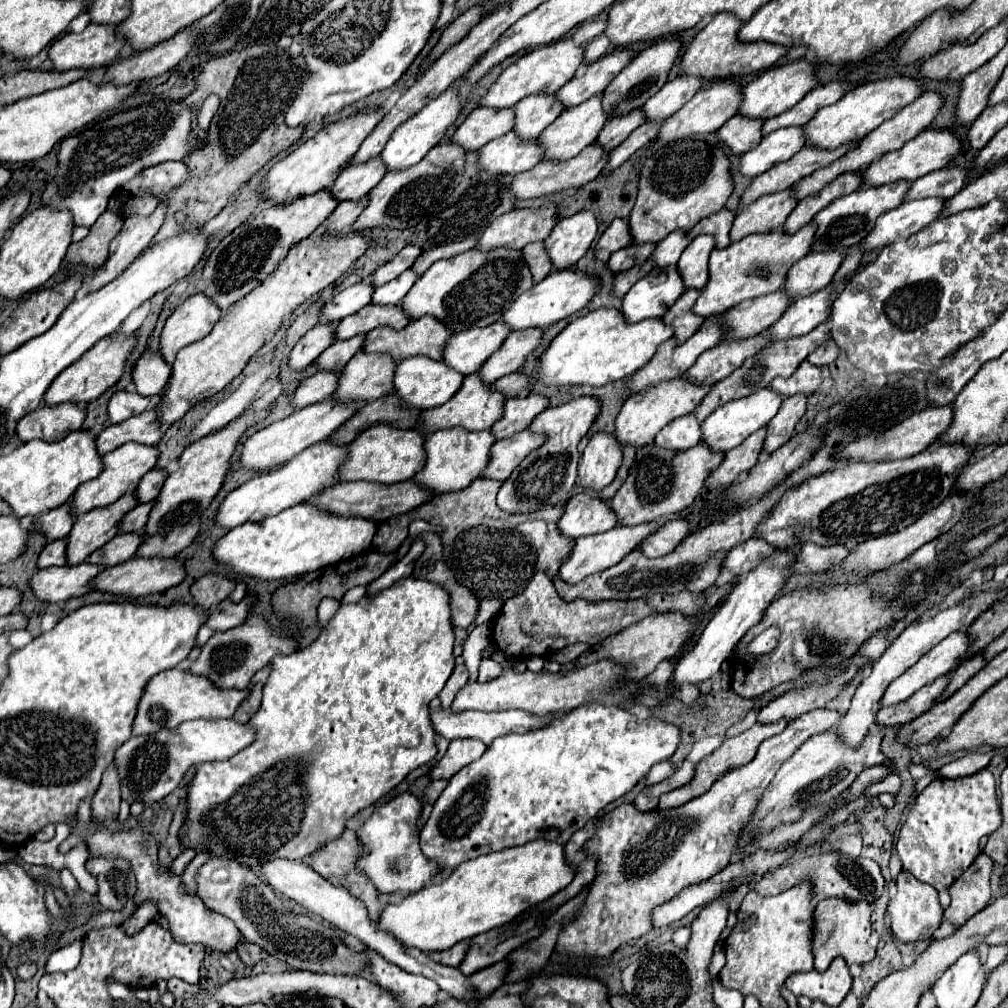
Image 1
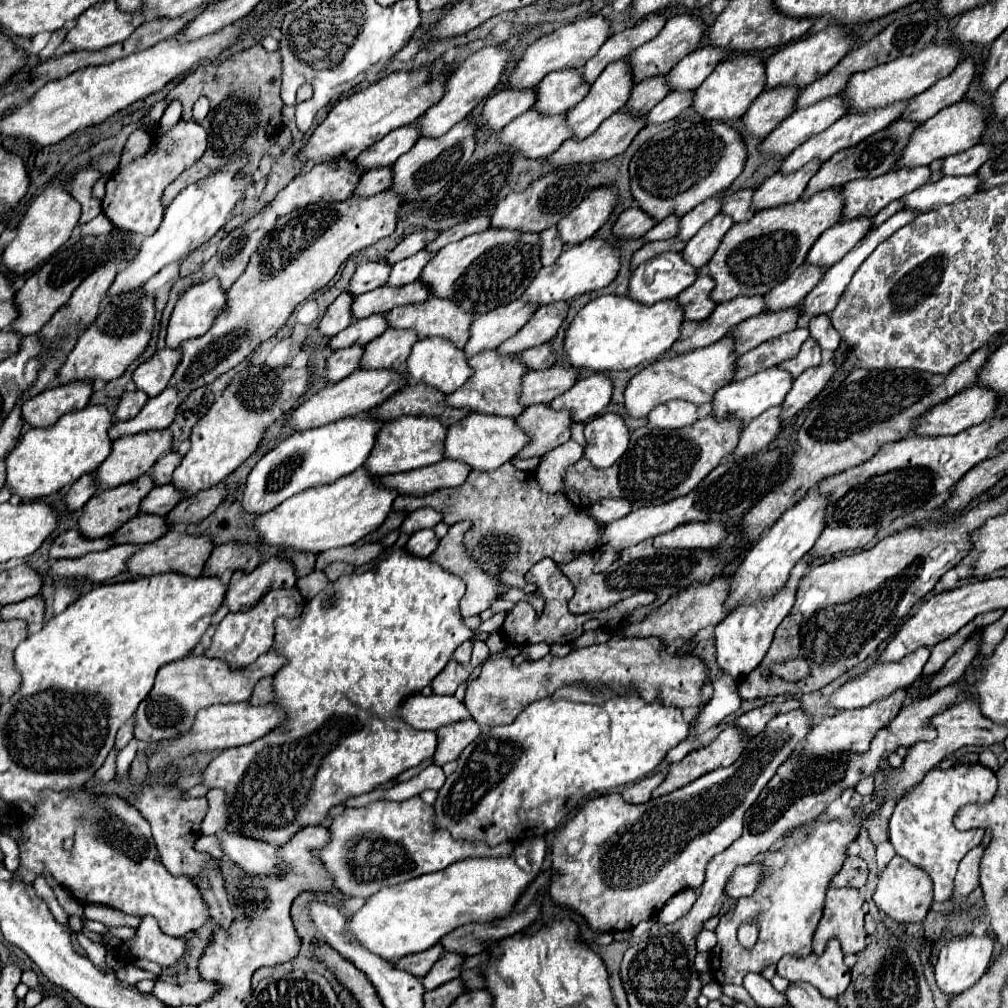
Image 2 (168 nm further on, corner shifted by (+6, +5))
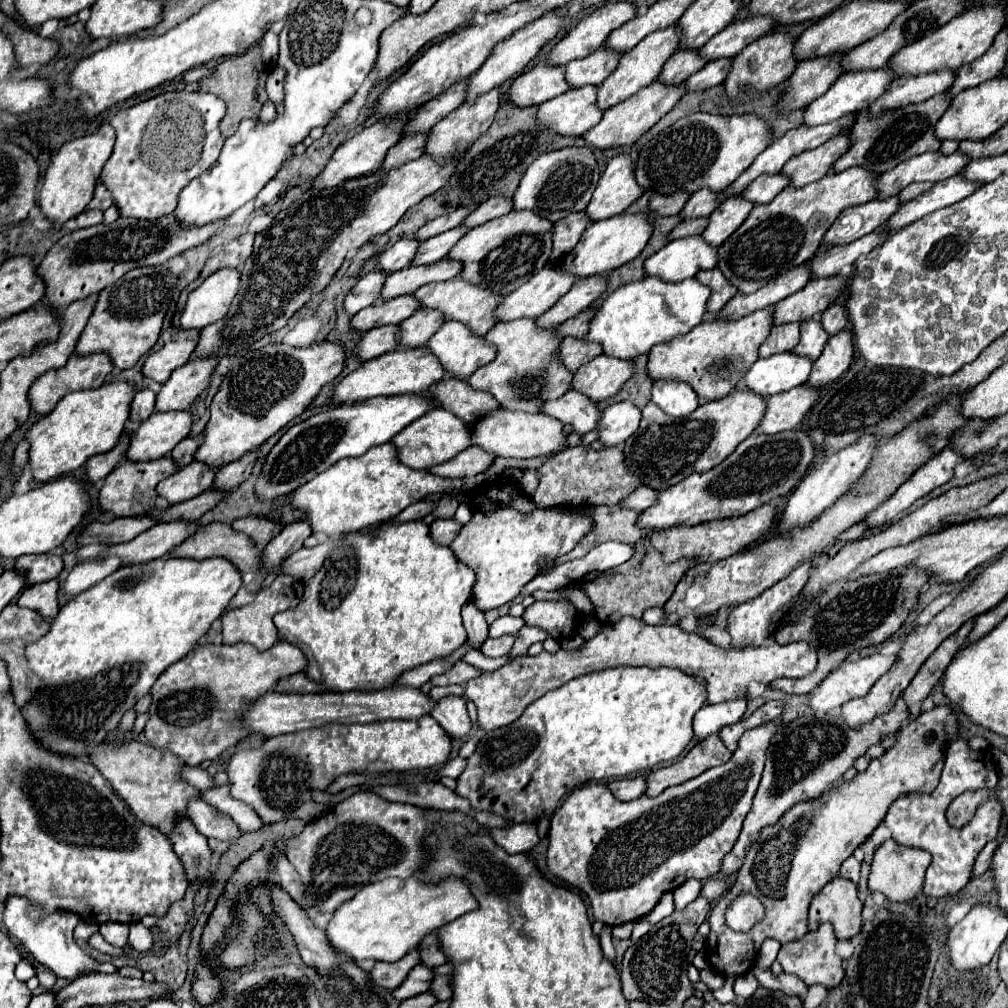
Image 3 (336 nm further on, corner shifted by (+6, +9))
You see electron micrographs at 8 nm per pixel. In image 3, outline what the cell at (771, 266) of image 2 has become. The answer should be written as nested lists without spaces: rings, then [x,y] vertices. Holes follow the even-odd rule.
[[[853,166],[843,172],[829,172],[829,176],[807,184],[803,188],[785,186],[769,204],[755,206],[749,218],[719,246],[717,268],[723,276],[739,288],[743,294],[757,292],[769,280],[775,280],[783,272],[799,266],[819,248],[825,232],[837,220],[837,216],[851,206],[865,204],[877,198],[875,172]]]

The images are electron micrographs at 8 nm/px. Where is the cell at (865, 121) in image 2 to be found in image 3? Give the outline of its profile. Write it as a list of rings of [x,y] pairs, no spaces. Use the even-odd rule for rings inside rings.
[[[939,70],[939,72],[927,72],[921,76],[907,76],[907,78],[897,78],[891,88],[877,100],[873,102],[867,110],[873,114],[879,114],[883,110],[893,110],[901,108],[907,104],[923,102],[939,92],[945,92],[951,88],[951,82],[955,80],[955,70]]]

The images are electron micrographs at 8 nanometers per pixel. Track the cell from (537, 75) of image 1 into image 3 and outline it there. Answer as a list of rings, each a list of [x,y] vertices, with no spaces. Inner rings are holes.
[[[607,2],[587,18],[577,22],[577,26],[571,28],[567,36],[555,44],[553,52],[549,54],[549,62],[565,66],[571,60],[593,54],[605,44],[615,28],[629,22],[635,14],[637,6],[633,2]]]

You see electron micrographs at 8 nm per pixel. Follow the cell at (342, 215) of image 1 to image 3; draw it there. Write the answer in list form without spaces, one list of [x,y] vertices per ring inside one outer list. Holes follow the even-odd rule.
[[[417,132],[413,136],[405,136],[397,146],[393,146],[387,152],[383,168],[389,170],[389,168],[395,168],[399,164],[419,158],[425,152],[425,136],[429,136],[429,132]]]

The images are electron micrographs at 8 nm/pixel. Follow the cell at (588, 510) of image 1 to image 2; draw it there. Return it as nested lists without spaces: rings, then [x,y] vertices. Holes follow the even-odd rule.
[[[615,498],[615,500],[599,500],[595,504],[591,504],[587,508],[587,514],[589,516],[595,516],[595,518],[603,518],[599,520],[601,524],[607,524],[607,522],[613,522],[613,520],[619,520],[621,516],[627,516],[631,512],[631,504],[623,498]]]

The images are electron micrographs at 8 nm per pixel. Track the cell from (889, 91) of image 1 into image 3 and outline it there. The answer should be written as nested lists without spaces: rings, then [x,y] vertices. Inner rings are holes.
[[[981,4],[981,6],[969,8],[963,14],[951,18],[941,28],[937,28],[931,36],[925,36],[921,42],[901,48],[891,58],[889,64],[893,64],[893,68],[897,68],[897,76],[917,76],[917,74],[935,72],[939,68],[951,68],[951,70],[959,68],[967,62],[977,60],[991,48],[997,32],[1005,26],[1005,20],[1007,20],[1007,14],[1005,14],[1003,4],[993,4],[993,6]]]

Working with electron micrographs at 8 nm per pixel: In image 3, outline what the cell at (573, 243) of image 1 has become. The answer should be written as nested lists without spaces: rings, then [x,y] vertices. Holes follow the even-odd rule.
[[[617,154],[609,160],[605,172],[599,178],[597,190],[587,206],[591,222],[605,220],[625,212],[645,190],[635,180],[633,160],[627,154]]]

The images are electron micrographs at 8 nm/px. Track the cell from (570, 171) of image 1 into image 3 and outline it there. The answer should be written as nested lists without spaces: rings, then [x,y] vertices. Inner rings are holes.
[[[655,80],[653,84],[645,86],[643,90],[639,90],[637,94],[633,94],[631,98],[627,98],[625,102],[619,102],[615,106],[611,106],[609,110],[605,110],[603,120],[591,128],[587,134],[583,134],[587,146],[591,148],[615,148],[615,146],[627,146],[639,140],[639,136],[643,136],[651,126],[655,126],[669,110],[673,110],[673,106],[683,98],[681,92],[681,84],[677,86],[665,86],[665,82]]]

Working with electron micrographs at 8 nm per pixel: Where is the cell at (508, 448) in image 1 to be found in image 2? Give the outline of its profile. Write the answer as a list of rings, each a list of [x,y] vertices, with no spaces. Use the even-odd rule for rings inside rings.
[[[549,404],[529,406],[519,418],[515,418],[515,422],[529,436],[529,444],[525,444],[525,448],[513,460],[543,456],[571,438],[569,428],[573,422],[569,412],[551,410]]]

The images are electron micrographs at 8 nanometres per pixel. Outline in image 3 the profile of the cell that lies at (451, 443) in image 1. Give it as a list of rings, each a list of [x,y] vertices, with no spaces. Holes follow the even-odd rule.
[[[495,410],[483,416],[473,428],[473,444],[495,456],[511,456],[511,458],[537,458],[561,452],[567,446],[567,434],[559,420],[547,414],[527,414],[527,412],[511,412],[511,410]]]

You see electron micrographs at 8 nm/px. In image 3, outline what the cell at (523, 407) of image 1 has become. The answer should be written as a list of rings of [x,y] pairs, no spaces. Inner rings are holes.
[[[567,336],[561,342],[561,360],[573,372],[593,360],[597,354],[601,354],[601,344],[585,344],[585,338],[575,340],[575,336]]]

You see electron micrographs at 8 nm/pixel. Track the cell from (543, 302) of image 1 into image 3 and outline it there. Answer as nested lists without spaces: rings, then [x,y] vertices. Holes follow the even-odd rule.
[[[645,212],[637,214],[617,214],[599,222],[593,222],[581,236],[579,244],[563,258],[561,266],[575,274],[577,278],[587,278],[593,274],[605,274],[611,272],[627,262],[631,262],[639,252],[645,248],[653,234],[653,224],[649,222]]]

